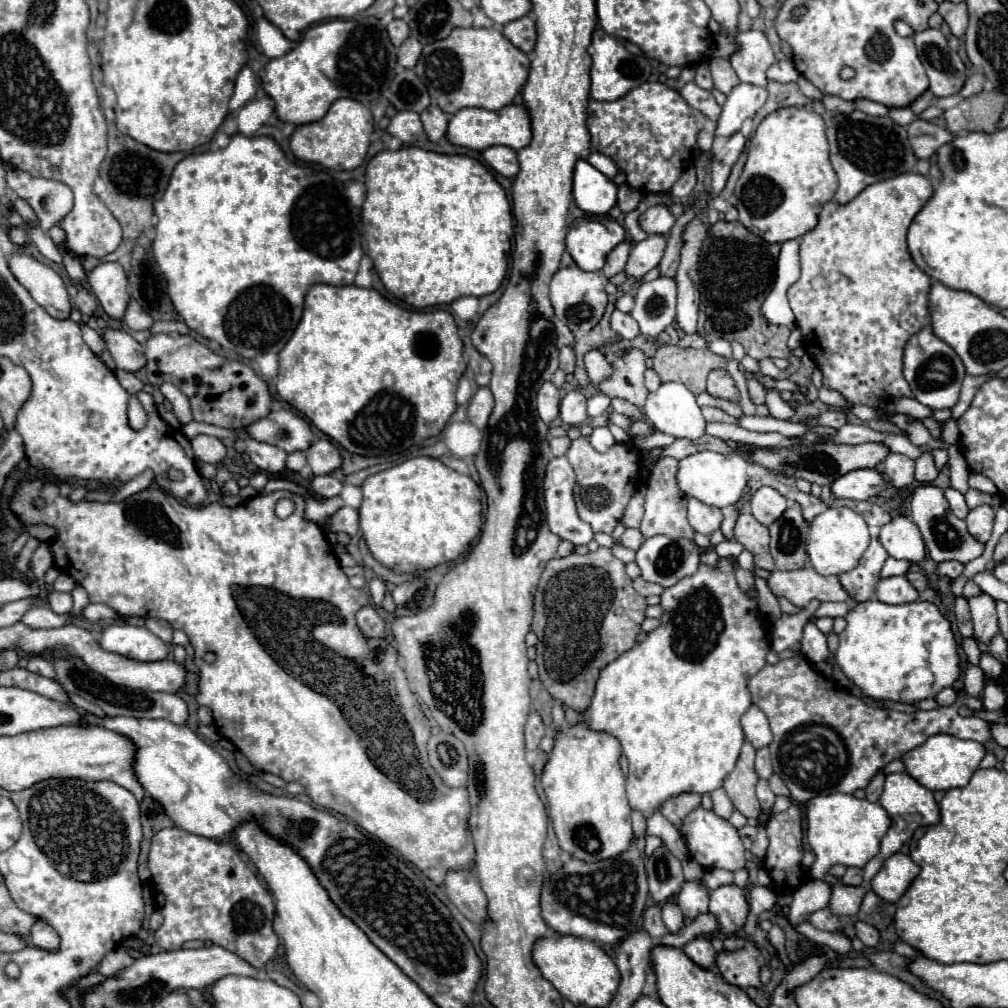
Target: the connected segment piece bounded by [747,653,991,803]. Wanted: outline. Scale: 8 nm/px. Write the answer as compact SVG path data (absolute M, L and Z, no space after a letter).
M801 653L775 665L765 665L749 679L747 687L753 703L767 715L773 731L769 745L773 771L785 781L791 799L797 803L807 803L817 795L835 791L853 793L865 789L877 771L893 759L901 759L935 733L979 743L991 739L989 723L981 717L961 717L957 705L915 713L865 705L847 691L835 691L839 687L815 671Z

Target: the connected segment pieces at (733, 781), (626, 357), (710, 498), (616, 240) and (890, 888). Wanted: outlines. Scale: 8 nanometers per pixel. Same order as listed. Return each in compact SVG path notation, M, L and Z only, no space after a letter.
M745 743L735 769L725 777L725 783L723 783L723 789L727 791L731 803L747 819L751 817L757 819L761 813L761 805L755 797L755 785L759 779L753 767L753 759L755 759L755 749L753 745Z
M629 349L627 353L617 353L615 359L613 359L613 367L615 367L615 373L609 379L605 379L599 385L599 389L609 397L621 397L621 399L625 399L625 401L629 401L637 407L643 407L645 397L649 395L649 391L645 387L645 377L643 377L645 369L647 369L645 367L645 355L639 349Z
M701 451L679 461L677 485L687 497L695 497L705 505L723 509L723 507L735 505L743 497L743 489L747 485L747 465L749 463L735 453L723 455L713 451Z
M586 215L574 222L567 233L567 251L571 253L573 261L577 263L579 269L583 271L599 271L603 269L603 259L609 255L609 251L625 241L625 231L617 221L603 223L601 217L591 217Z
M905 853L891 855L881 871L871 879L871 891L875 891L881 899L889 903L897 903L901 895L907 891L911 881L917 877L919 865Z

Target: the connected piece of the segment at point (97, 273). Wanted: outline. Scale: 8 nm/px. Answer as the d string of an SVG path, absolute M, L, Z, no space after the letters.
M99 263L89 275L87 281L91 285L91 293L99 299L103 311L111 319L123 319L129 293L127 293L127 277L119 263Z

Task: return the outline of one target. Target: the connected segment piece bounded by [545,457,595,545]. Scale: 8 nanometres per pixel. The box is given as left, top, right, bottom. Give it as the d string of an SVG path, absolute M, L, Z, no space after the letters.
M567 457L551 459L547 465L547 473L545 473L545 522L549 529L561 539L571 541L573 545L587 545L589 541L593 541L595 533L591 525L581 521L577 515L575 501L573 501L573 487L575 487L575 471L571 463L567 461Z

